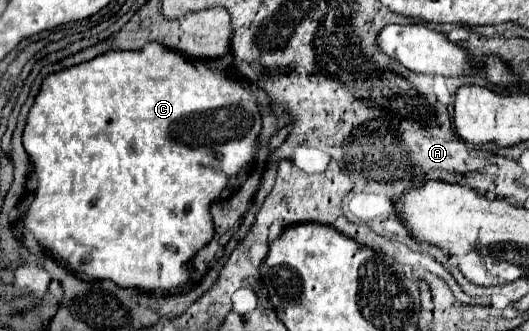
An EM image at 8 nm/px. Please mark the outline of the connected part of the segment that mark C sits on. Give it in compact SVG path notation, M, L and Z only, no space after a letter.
M150 42L146 44L146 48L138 50L138 52L106 52L102 56L96 56L92 60L88 60L86 64L78 64L78 66L72 66L72 68L64 68L60 72L54 72L54 74L48 74L40 86L40 92L38 96L34 98L34 104L28 112L28 118L26 118L26 126L24 126L24 132L22 132L22 144L24 144L24 150L28 152L30 156L30 166L32 166L32 172L36 176L36 190L34 190L34 200L30 202L26 214L24 214L24 230L26 232L32 232L34 240L38 242L38 246L46 252L50 252L56 260L60 260L64 266L68 266L68 270L72 270L74 274L78 276L84 276L84 278L90 278L90 280L112 280L116 286L120 288L140 288L140 290L172 290L172 288L178 288L182 284L188 282L188 262L194 258L194 254L204 248L212 236L214 236L214 224L212 224L212 216L210 216L210 202L216 200L222 190L226 188L228 184L228 178L230 176L236 176L244 166L248 166L254 158L254 152L256 152L256 138L258 138L258 132L260 132L260 112L258 112L258 106L256 106L256 100L250 96L250 90L248 90L248 82L242 80L242 78L236 78L234 74L230 72L224 72L224 70L218 70L218 72L212 72L206 68L206 62L204 60L188 60L186 56L178 54L178 52L172 52L172 50L166 50L164 46L158 46L156 42Z

